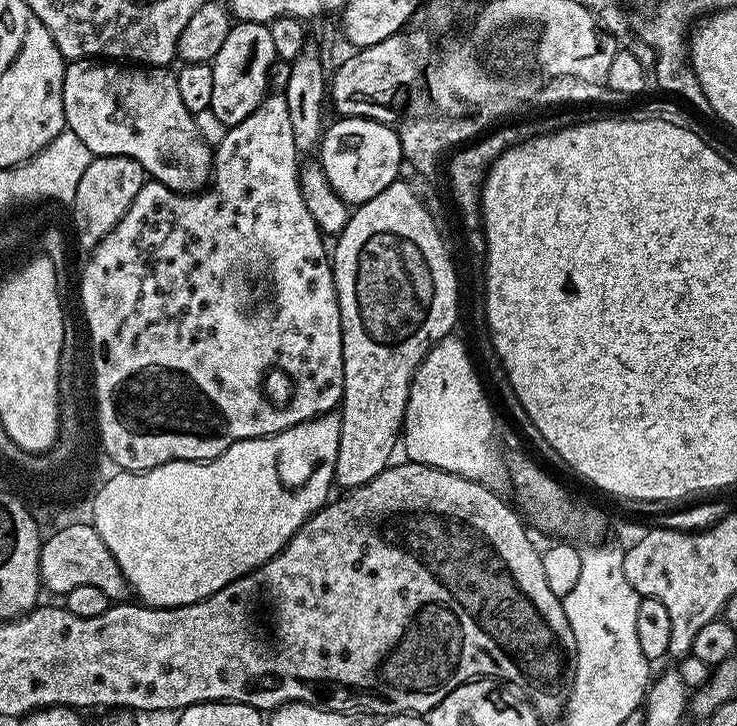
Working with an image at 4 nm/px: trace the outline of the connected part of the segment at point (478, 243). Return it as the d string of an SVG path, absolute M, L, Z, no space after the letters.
M548 114L540 120L526 120L508 126L501 125L495 127L490 132L493 132L492 134L487 133L479 137L475 142L457 149L448 158L450 159L449 162L447 159L446 168L448 164L448 182L450 184L452 198L466 230L466 236L468 238L466 244L469 250L476 255L476 258L482 258L486 250L485 232L481 222L480 190L484 184L484 175L489 165L497 160L508 148L512 148L516 144L521 144L521 142L529 140L532 137L540 136L542 133L556 132L571 122L571 116L566 114Z

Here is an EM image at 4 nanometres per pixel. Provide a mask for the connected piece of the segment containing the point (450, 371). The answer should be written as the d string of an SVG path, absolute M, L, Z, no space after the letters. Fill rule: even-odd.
M453 334L439 340L426 354L424 361L412 379L410 394L406 402L404 427L402 429L402 452L413 464L434 466L438 470L446 470L450 474L458 474L467 480L479 480L481 484L495 485L499 476L506 472L506 456L500 453L496 445L496 416L492 413L492 404L484 393L485 381L476 373L472 365L473 353Z

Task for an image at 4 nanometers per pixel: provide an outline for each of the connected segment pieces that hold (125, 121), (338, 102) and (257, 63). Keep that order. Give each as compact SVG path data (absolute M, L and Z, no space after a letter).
M74 60L65 67L64 123L67 131L78 134L82 142L98 156L129 156L144 167L151 179L175 192L195 194L209 183L212 174L213 149L204 141L196 125L196 117L186 110L186 102L178 95L176 72L167 67L121 66L116 62Z
M397 34L378 42L369 48L361 48L351 53L330 76L330 104L336 107L335 115L359 116L361 112L372 112L368 119L375 120L378 116L388 116L388 108L380 108L388 96L392 96L392 88L403 84L417 83L420 64L428 60L428 44L420 40L416 44L416 52L412 52L412 44Z
M249 20L233 23L230 34L226 34L226 42L222 42L222 50L211 62L213 72L214 91L210 97L210 110L218 122L224 124L225 129L229 129L240 124L243 119L249 118L254 110L257 110L264 97L269 95L269 78L271 66L278 60L274 50L274 41L270 39L270 30L266 24L255 24Z

